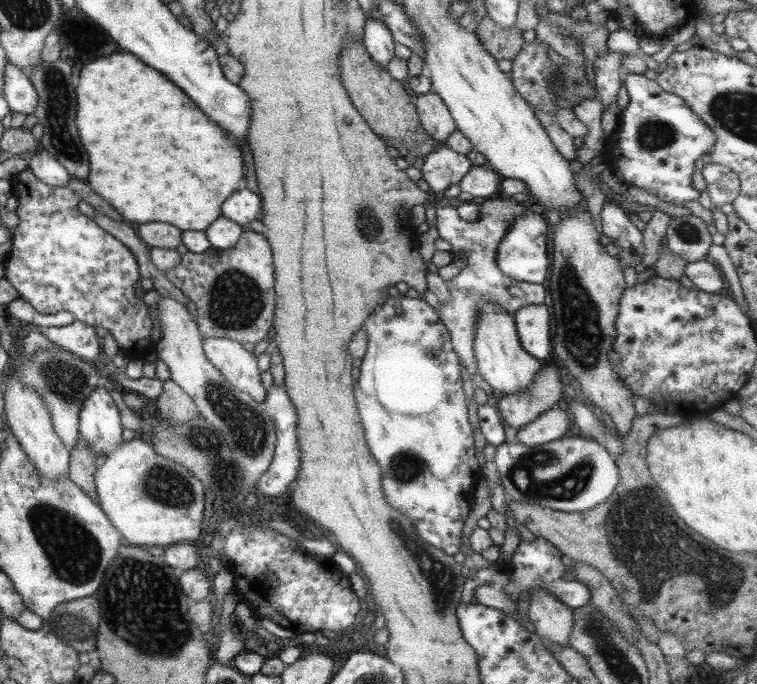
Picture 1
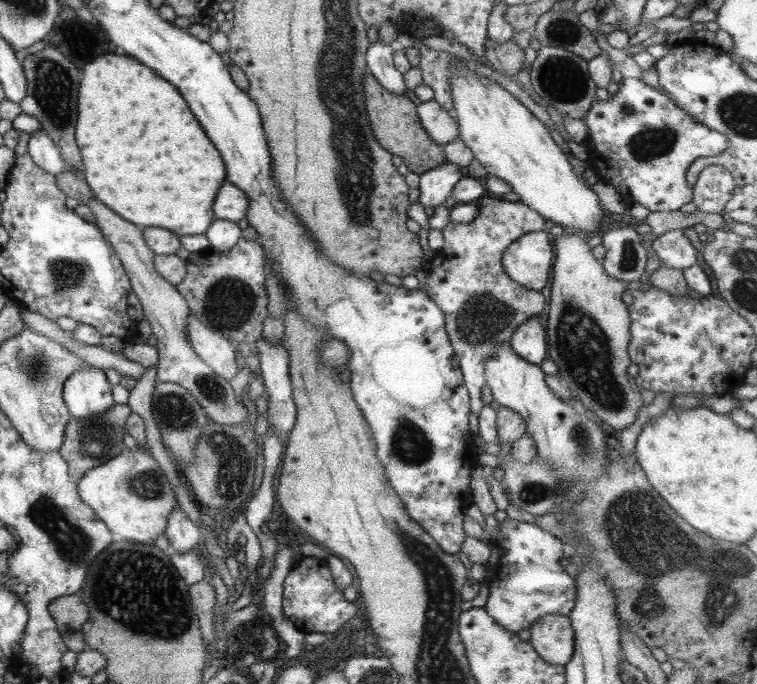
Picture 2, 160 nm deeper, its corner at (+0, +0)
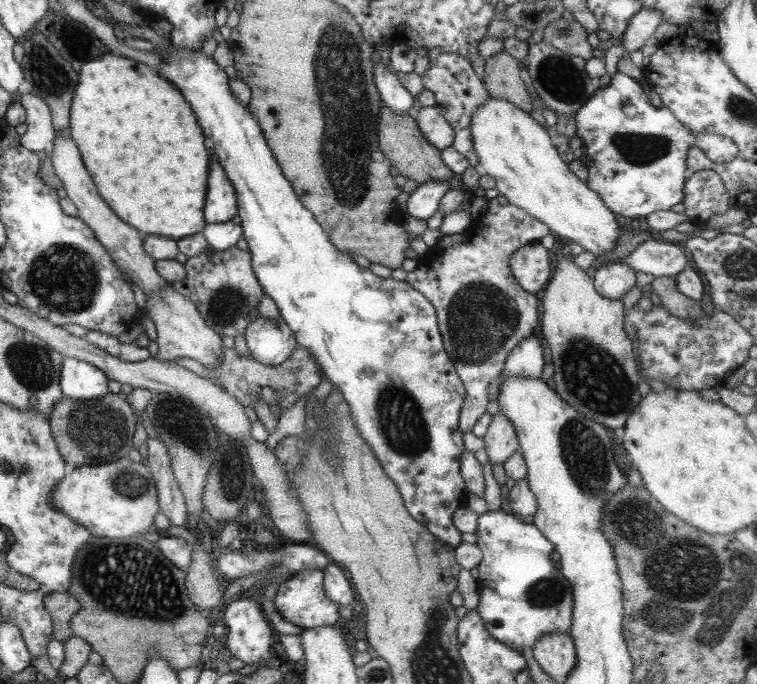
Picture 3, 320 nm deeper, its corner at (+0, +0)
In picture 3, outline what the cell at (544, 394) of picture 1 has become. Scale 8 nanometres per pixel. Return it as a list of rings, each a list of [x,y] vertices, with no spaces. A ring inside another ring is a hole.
[[[501,413],[491,417],[489,426],[482,436],[486,458],[491,465],[504,463],[518,450],[513,425]]]

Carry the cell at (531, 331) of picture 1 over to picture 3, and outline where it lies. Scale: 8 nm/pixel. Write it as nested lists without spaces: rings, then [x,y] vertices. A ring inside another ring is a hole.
[[[528,336],[511,349],[505,359],[502,374],[504,376],[521,376],[540,378],[543,368],[543,350],[537,337]]]

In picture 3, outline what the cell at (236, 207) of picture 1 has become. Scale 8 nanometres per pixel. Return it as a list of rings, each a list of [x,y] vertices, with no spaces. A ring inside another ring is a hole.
[[[205,140],[205,148],[209,150],[211,160],[209,160],[209,172],[207,172],[207,194],[205,194],[203,218],[207,224],[227,222],[237,212],[235,192],[223,172],[223,167],[217,164],[209,140]]]

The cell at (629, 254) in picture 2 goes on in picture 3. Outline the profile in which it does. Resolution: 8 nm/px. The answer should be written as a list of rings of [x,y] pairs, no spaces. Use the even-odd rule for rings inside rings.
[[[621,260],[603,264],[590,273],[594,289],[609,300],[620,300],[635,284],[634,270]]]

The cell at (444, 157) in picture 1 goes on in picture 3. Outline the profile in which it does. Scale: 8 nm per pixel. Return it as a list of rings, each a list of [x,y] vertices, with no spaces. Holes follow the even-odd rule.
[[[427,182],[419,185],[406,200],[402,214],[416,220],[427,220],[438,210],[439,199],[449,190],[449,183]]]

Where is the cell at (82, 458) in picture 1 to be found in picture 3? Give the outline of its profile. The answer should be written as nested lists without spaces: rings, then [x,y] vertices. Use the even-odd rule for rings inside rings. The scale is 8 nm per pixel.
[[[107,393],[91,400],[59,399],[47,416],[50,433],[70,473],[78,466],[97,466],[127,457],[135,428],[133,411],[123,398]]]

